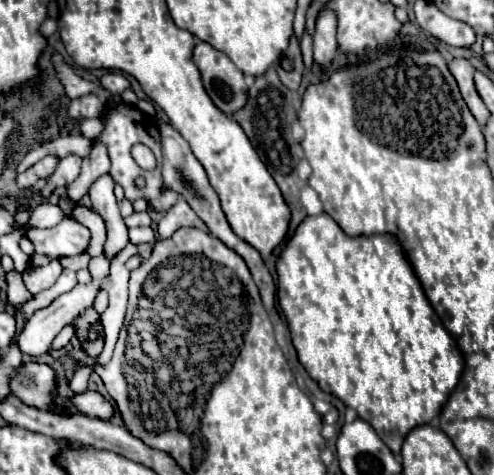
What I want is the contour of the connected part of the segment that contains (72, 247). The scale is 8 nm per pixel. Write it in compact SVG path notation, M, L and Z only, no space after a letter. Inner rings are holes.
M64 219L52 229L28 229L26 237L36 247L32 265L46 265L50 259L74 256L86 251L90 231L78 221Z

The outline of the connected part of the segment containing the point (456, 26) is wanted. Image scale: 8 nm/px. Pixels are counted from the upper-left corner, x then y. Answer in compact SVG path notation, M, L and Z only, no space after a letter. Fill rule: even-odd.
M416 17L416 21L430 35L438 37L440 41L444 41L448 45L472 47L474 41L476 41L472 27L468 27L462 21L456 21L456 19L450 19L450 17Z

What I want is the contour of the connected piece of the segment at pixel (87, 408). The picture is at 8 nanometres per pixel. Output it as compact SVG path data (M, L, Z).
M84 391L80 395L74 395L72 403L78 411L82 411L88 417L98 417L98 419L112 419L114 417L112 403L108 399L104 399L98 391Z

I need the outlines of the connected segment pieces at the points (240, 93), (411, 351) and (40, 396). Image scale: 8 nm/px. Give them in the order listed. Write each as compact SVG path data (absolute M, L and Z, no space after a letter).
M198 41L194 47L194 63L202 73L206 93L220 111L232 115L244 107L248 99L244 73L236 69L236 65L222 51L216 51L210 43Z
M320 213L320 215L308 215L304 217L304 223L300 223L300 227L294 231L294 235L290 237L290 241L286 243L286 247L282 249L280 257L276 259L276 273L278 273L278 303L280 309L288 321L290 327L290 335L292 335L292 343L298 351L298 359L300 363L306 367L308 375L318 381L318 385L326 391L326 387L330 389L330 393L334 393L338 399L342 399L348 407L356 409L360 419L368 421L374 431L380 435L380 439L384 439L384 443L390 447L390 451L394 455L400 453L402 441L408 435L410 429L414 429L416 425L424 425L424 423L432 423L442 405L446 403L448 395L452 393L452 389L458 383L458 377L462 373L462 355L460 349L456 347L456 341L452 339L452 335L444 329L444 325L440 323L436 311L432 309L428 297L424 295L424 289L406 257L404 247L400 245L400 241L390 235L390 233L378 233L378 235L358 235L358 237L350 237L342 231L342 227L328 215L328 213Z
M22 363L10 379L10 395L40 411L72 415L68 409L56 405L56 371L44 363Z

